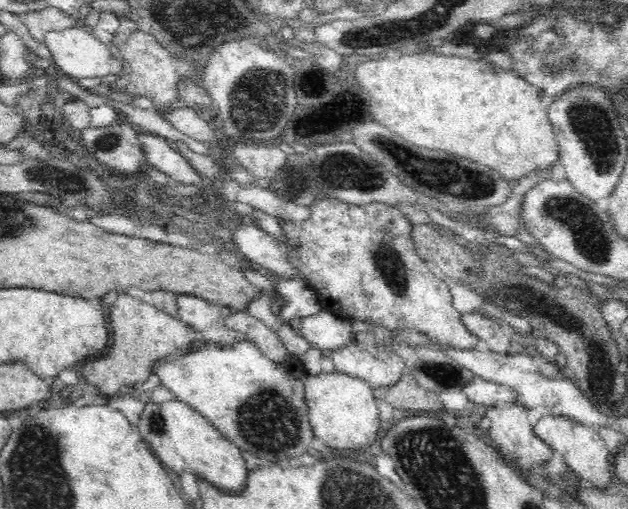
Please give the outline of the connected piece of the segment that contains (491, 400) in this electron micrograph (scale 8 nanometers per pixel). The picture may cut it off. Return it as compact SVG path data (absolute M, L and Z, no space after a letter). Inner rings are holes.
M476 377L474 382L469 382L463 391L467 395L470 405L477 403L483 407L491 407L516 401L516 393L510 388L492 381Z

